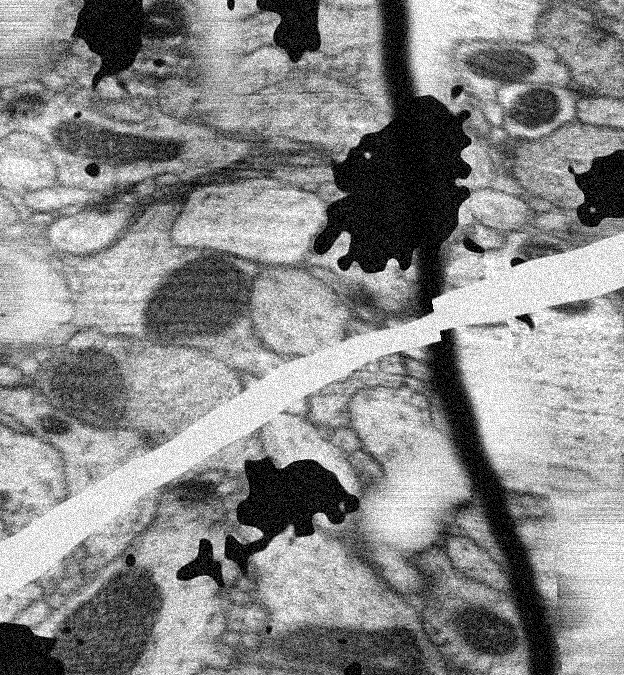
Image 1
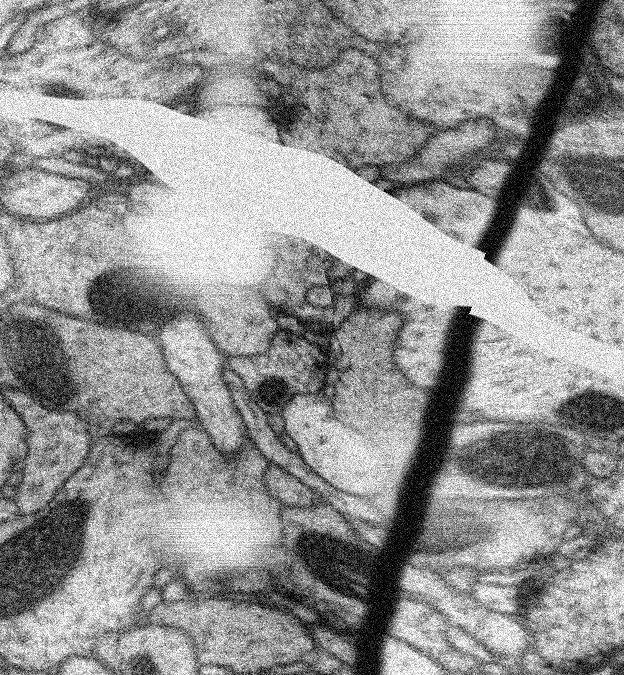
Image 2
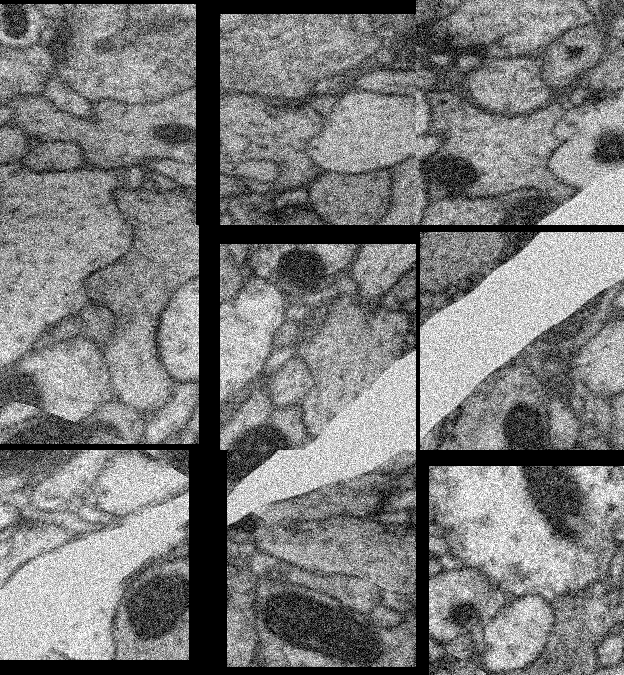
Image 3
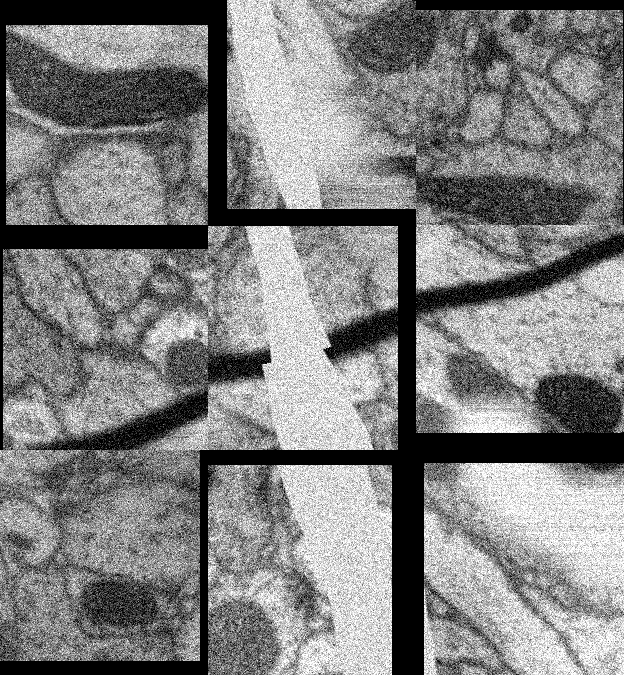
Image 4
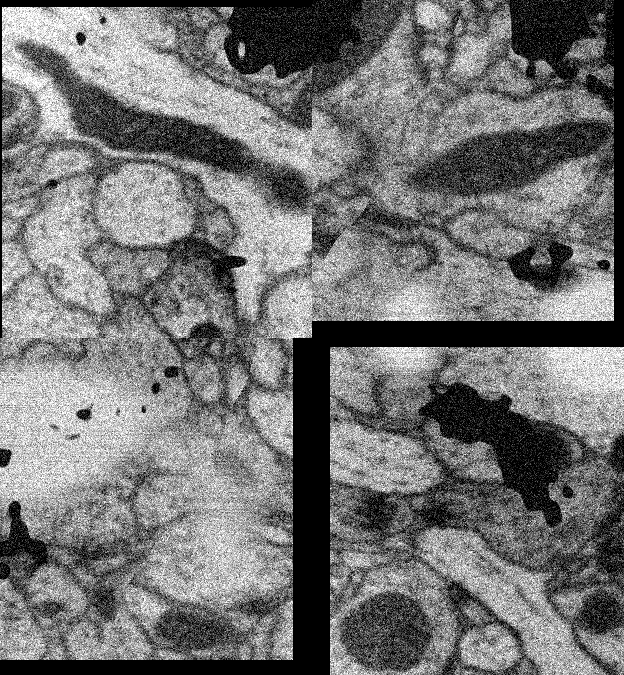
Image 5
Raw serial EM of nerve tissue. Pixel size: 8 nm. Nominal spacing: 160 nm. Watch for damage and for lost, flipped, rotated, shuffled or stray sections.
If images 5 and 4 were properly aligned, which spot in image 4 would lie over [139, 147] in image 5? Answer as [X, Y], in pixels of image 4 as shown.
[105, 119]

